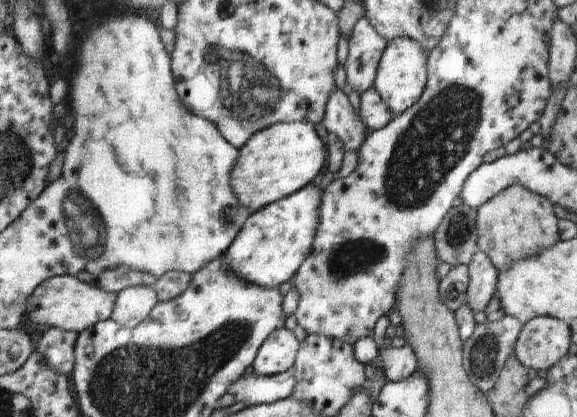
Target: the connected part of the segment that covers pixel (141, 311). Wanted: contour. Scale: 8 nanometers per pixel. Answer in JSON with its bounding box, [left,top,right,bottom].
[111,286,158,328]

